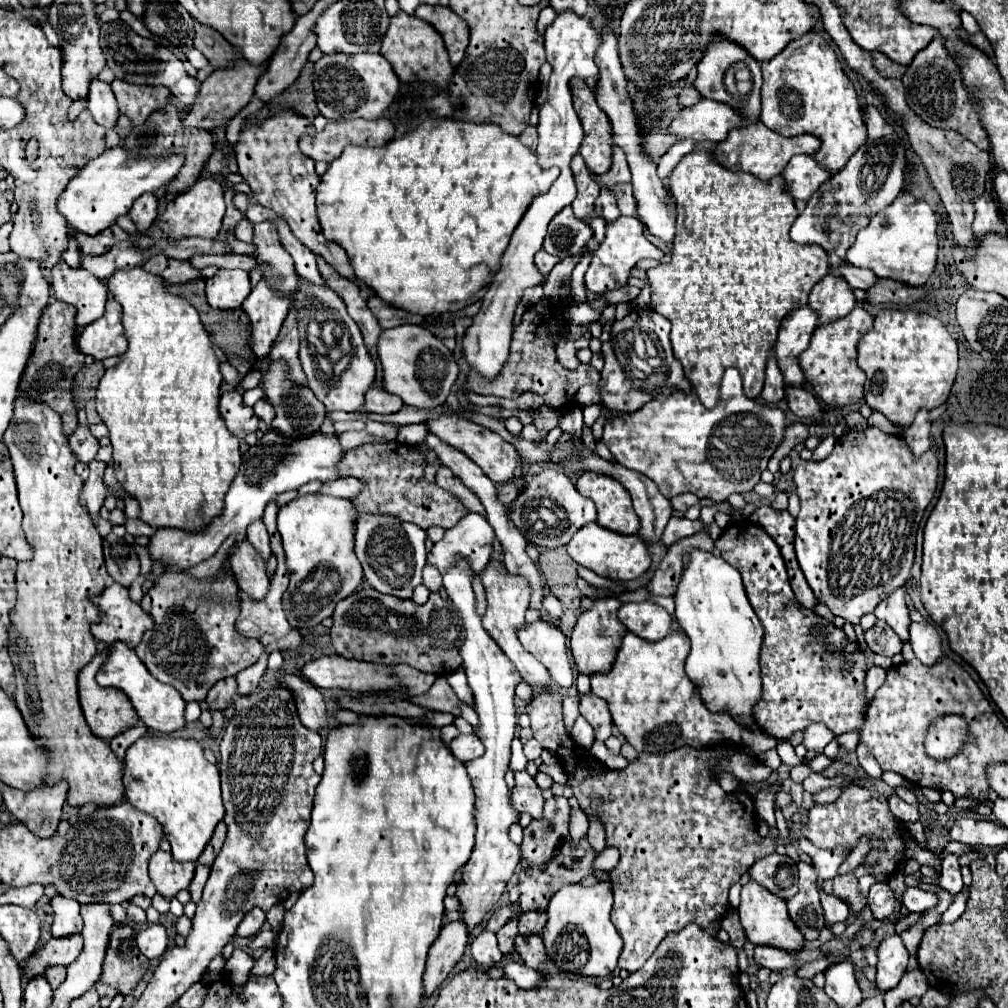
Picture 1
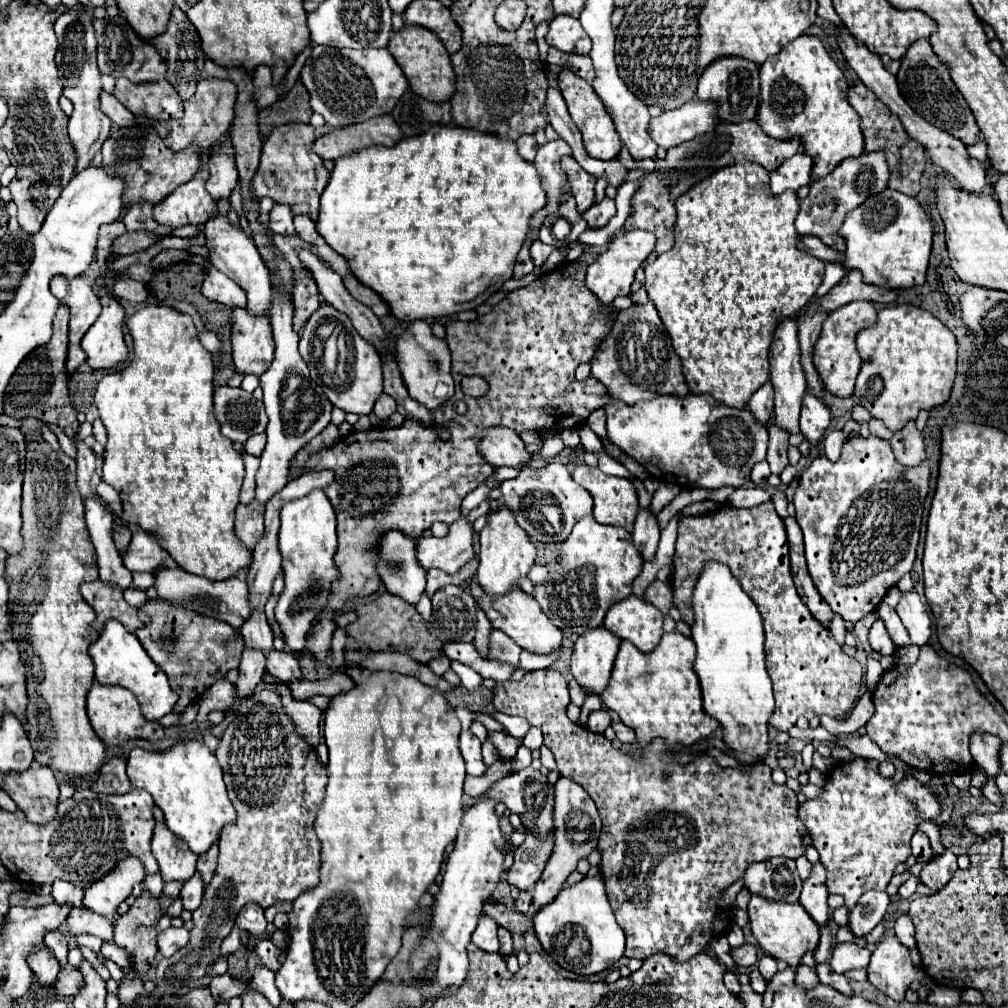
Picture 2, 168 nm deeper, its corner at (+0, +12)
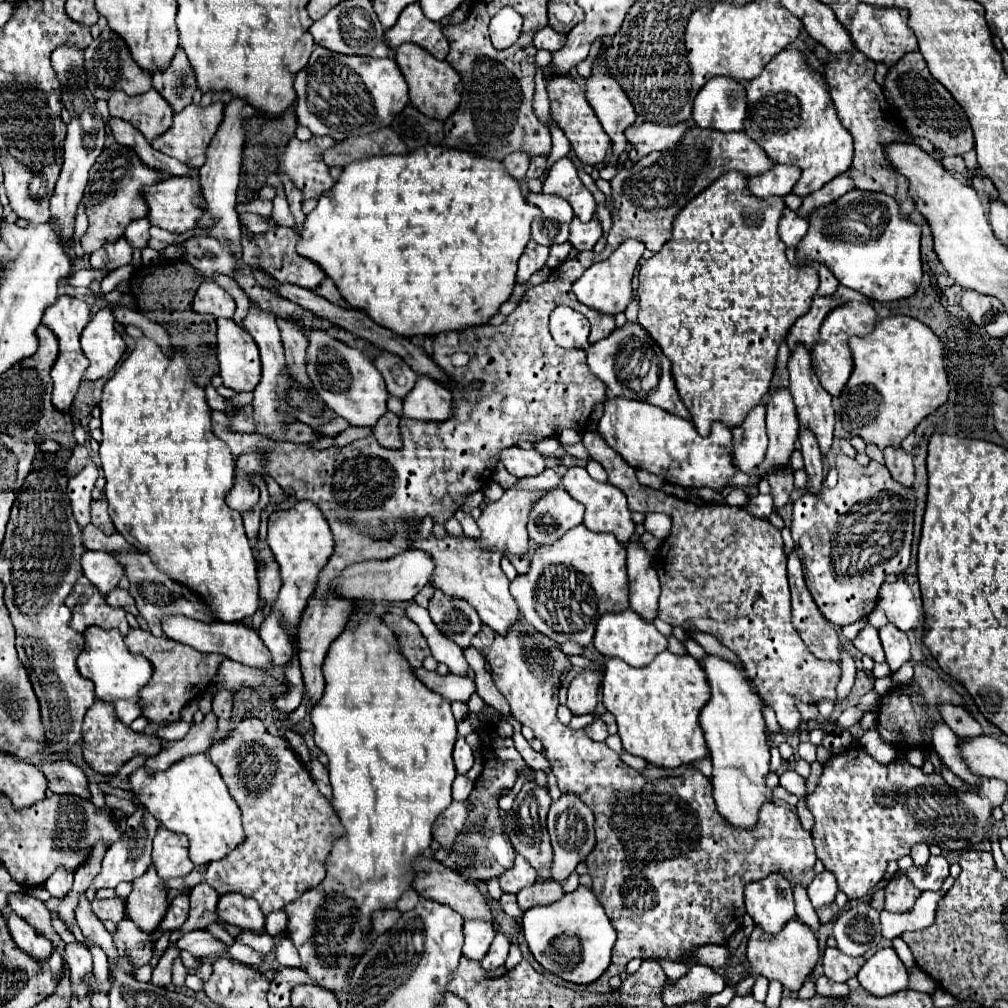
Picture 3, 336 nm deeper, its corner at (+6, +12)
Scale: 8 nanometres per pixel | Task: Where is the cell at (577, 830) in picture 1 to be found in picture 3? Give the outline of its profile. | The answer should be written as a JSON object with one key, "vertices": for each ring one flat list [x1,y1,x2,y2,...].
{"vertices":[[571,792,561,794,559,800,555,800,549,808,549,816,547,816,547,830,551,836,551,844,553,844,553,864,551,864,551,874,549,878,553,882,563,882,579,862,583,862,587,858,587,854,593,850,595,846,595,816,589,810,589,806]]}

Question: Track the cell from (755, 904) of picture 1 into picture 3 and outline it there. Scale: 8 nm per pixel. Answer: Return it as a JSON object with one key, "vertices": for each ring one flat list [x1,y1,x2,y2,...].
{"vertices":[[791,918,777,934,769,934,761,930,761,926,755,926,749,940,747,940,747,958,751,964,751,976,739,980,737,994,751,994,753,982,757,976,765,976,767,980,779,980,785,988,791,992,797,992,803,986,805,976,811,974,817,958,819,958,819,946,817,936,813,930,803,924,799,918]]}

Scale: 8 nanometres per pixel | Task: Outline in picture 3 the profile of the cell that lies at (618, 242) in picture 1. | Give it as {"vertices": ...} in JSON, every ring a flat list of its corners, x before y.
{"vertices":[[625,240,623,244,619,244,619,248,607,260,589,266,585,270,585,274,573,284,573,292,575,292,577,300,603,314,623,312,627,308,629,300,633,298,631,278,633,278,635,266,637,266,639,258,643,256,643,252,645,252,645,244,639,240]]}

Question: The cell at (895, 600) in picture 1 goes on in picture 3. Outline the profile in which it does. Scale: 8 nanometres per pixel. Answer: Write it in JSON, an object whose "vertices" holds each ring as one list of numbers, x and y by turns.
{"vertices":[[885,624,879,630,879,634,881,634,881,644,885,648,887,664,891,666,891,672,895,672,903,662,907,662,911,658,909,638,905,632,897,630,897,626,893,626,893,624]]}

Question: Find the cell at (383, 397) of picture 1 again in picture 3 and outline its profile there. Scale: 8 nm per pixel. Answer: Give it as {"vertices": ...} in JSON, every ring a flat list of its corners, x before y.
{"vertices":[[385,412,379,422,373,428,375,438,381,442,385,448,397,448,401,444,399,438,399,418,393,412]]}

